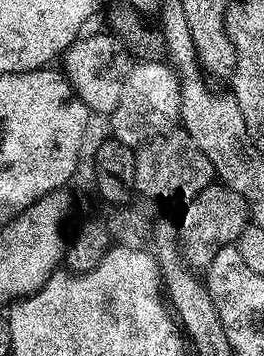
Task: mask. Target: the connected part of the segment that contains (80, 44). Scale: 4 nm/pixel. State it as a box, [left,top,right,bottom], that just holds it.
[61,32,133,114]

